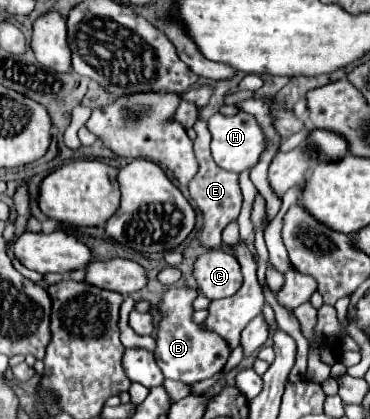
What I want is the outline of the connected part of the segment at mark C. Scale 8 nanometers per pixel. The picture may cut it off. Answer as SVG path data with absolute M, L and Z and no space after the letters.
M222 249L206 251L196 259L194 279L208 299L232 297L242 285L238 261Z

